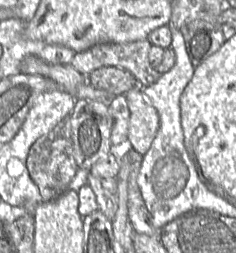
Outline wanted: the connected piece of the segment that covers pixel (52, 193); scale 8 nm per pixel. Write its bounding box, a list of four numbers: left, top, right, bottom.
[26,116,78,202]

